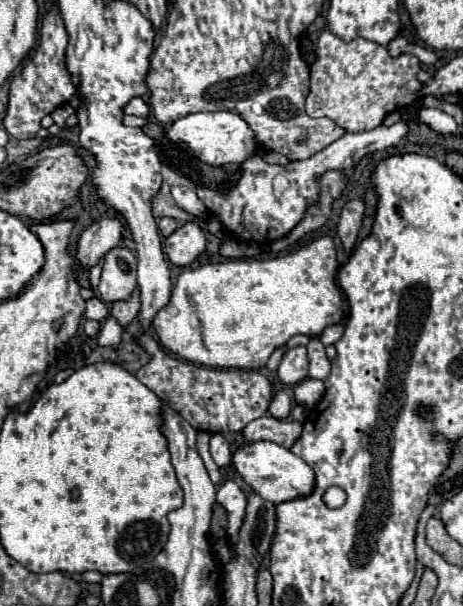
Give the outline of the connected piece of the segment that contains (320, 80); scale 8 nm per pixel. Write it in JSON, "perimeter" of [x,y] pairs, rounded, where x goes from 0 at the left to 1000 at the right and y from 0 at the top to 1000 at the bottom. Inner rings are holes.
{"perimeter":[[[700,50],[687,66],[683,92],[670,155],[661,162],[661,188],[670,195],[717,195],[747,211],[747,218],[786,218],[821,208],[842,185],[886,172],[898,162],[894,152],[911,142],[898,129],[907,116],[907,99],[898,92],[864,89],[847,96],[834,76],[786,63],[743,69],[713,50]]]}

